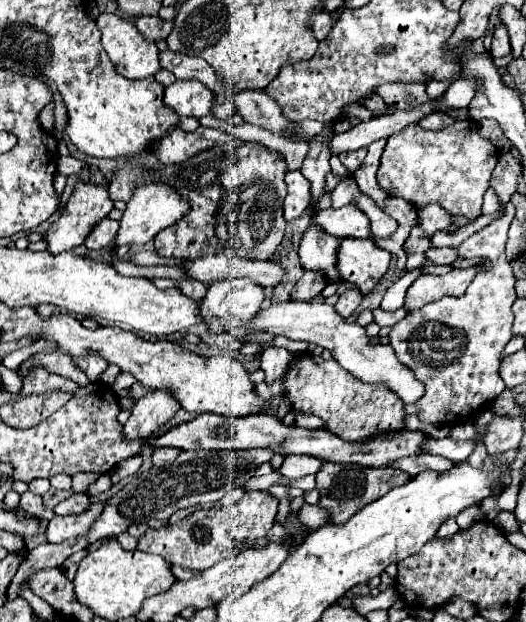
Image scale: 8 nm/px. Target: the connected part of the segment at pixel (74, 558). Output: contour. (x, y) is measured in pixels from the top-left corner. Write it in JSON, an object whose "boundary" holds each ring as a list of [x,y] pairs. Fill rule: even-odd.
{"boundary":[[[83,549],[80,552],[71,555],[71,557],[66,559],[65,563],[61,565],[61,569],[63,569],[63,573],[65,573],[65,577],[67,577],[69,581],[73,581],[75,571],[77,571],[77,565],[79,565],[81,559],[83,559],[87,553],[89,553],[88,549]]]}

